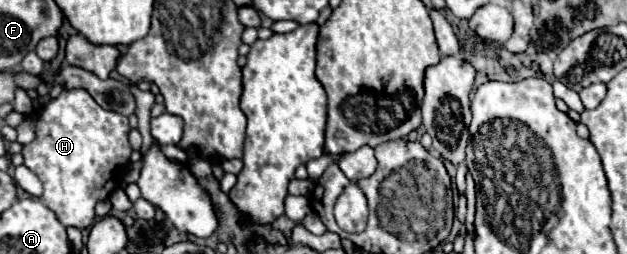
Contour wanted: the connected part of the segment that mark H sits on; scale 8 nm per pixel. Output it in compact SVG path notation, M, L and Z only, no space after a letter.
M63 90L35 114L35 140L23 146L25 166L43 180L43 196L63 226L89 228L95 222L95 204L109 198L129 166L129 122L123 114L103 110L85 90Z

